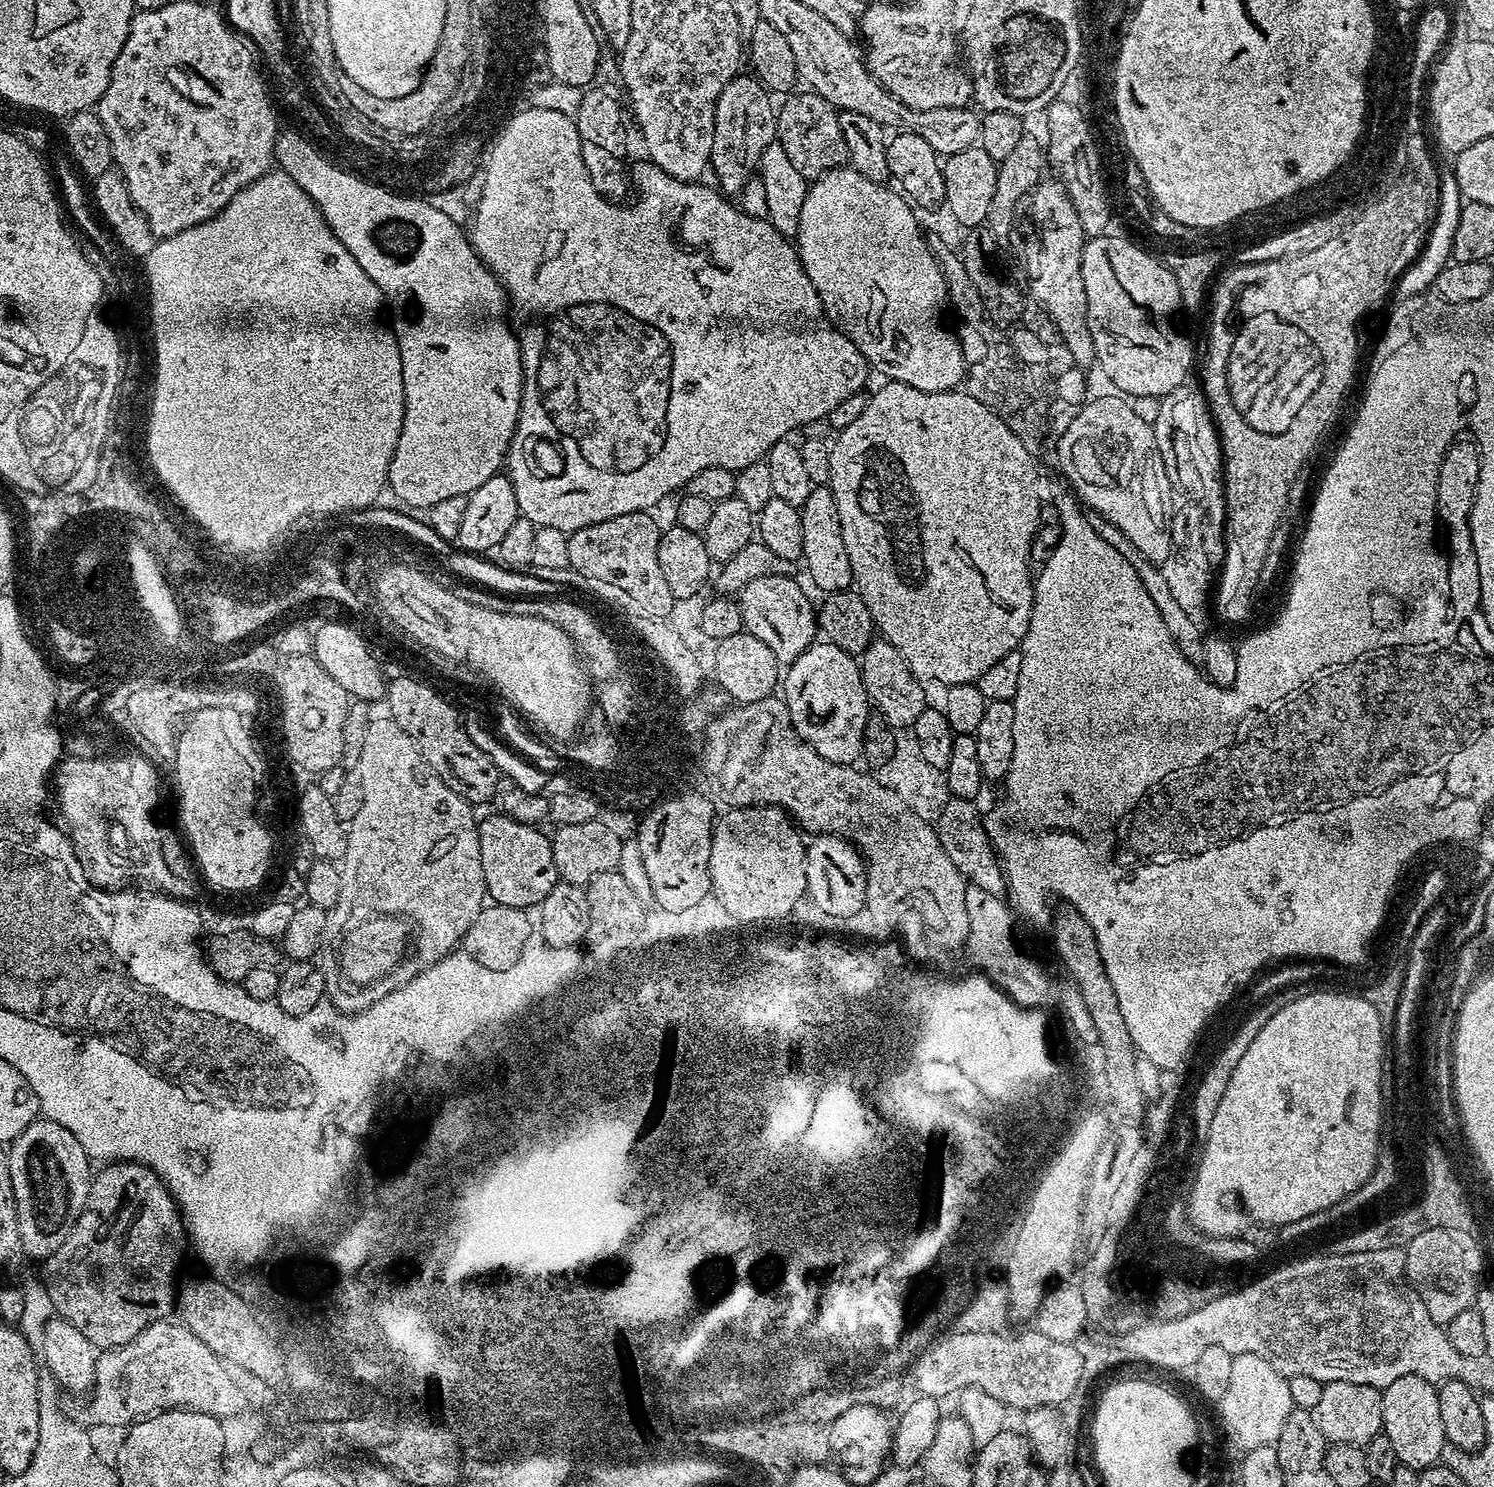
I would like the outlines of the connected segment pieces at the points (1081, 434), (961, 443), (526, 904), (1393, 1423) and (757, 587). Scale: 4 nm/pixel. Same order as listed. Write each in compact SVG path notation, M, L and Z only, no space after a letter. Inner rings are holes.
M1111 395L1089 399L1075 409L1076 417L1065 426L1056 444L1056 456L1077 501L1085 509L1093 508L1108 520L1104 522L1130 538L1151 564L1160 566L1171 553L1172 540L1156 435L1151 424L1134 414L1123 395Z
M897 380L884 382L884 385L876 393L873 391L866 402L866 410L862 410L862 414L858 414L858 419L855 422L850 422L850 426L839 429L837 436L840 437L834 442L831 441L830 444L832 453L830 454L830 478L827 487L831 488L834 494L834 502L838 502L838 522L842 522L842 543L846 545L846 554L850 557L854 590L860 595L862 602L866 602L866 610L870 610L870 618L875 631L883 639L889 640L894 646L894 650L898 650L898 654L902 654L906 666L916 676L917 680L927 682L929 685L931 685L930 683L940 684L939 686L976 683L982 674L986 674L986 670L990 670L990 666L994 666L994 662L998 662L998 658L1006 658L1006 654L1019 649L1020 644L1026 638L1026 630L1030 626L1034 576L1033 573L1028 573L1028 555L1032 552L1032 539L1036 536L1036 527L1040 524L1040 510L1042 510L1040 485L1038 477L1036 478L1037 457L1030 450L1026 450L1022 438L1018 438L1018 434L1014 434L1014 430L1010 430L1010 426L1006 426L1006 422L1002 422L1002 418L998 418L998 414L994 414L994 410L982 406L982 402L978 402L978 398L974 398L966 390L927 392L926 390L914 390L914 386L906 386Z
M503 814L488 816L479 821L480 853L484 891L493 904L511 908L533 908L558 883L552 841L543 836L539 827L514 821Z
M1407 1376L1390 1382L1382 1389L1383 1436L1390 1438L1397 1461L1408 1468L1423 1470L1433 1467L1446 1451L1442 1410L1438 1407L1438 1388L1426 1378Z
M792 576L754 578L738 593L744 631L770 646L774 658L787 666L814 643L818 636L818 612L802 585Z

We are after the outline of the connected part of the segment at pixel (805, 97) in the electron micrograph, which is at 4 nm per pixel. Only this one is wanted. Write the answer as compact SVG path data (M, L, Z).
M803 90L797 96L789 95L784 105L779 105L776 113L776 140L786 150L790 162L798 174L815 178L835 168L848 164L846 138L842 138L840 112L826 100L811 90Z

